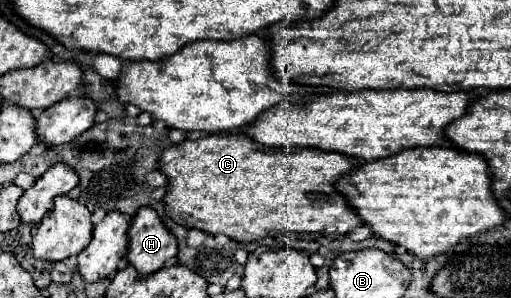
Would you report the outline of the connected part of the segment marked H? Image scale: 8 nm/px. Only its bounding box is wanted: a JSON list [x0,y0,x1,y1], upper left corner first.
[126,206,178,276]

